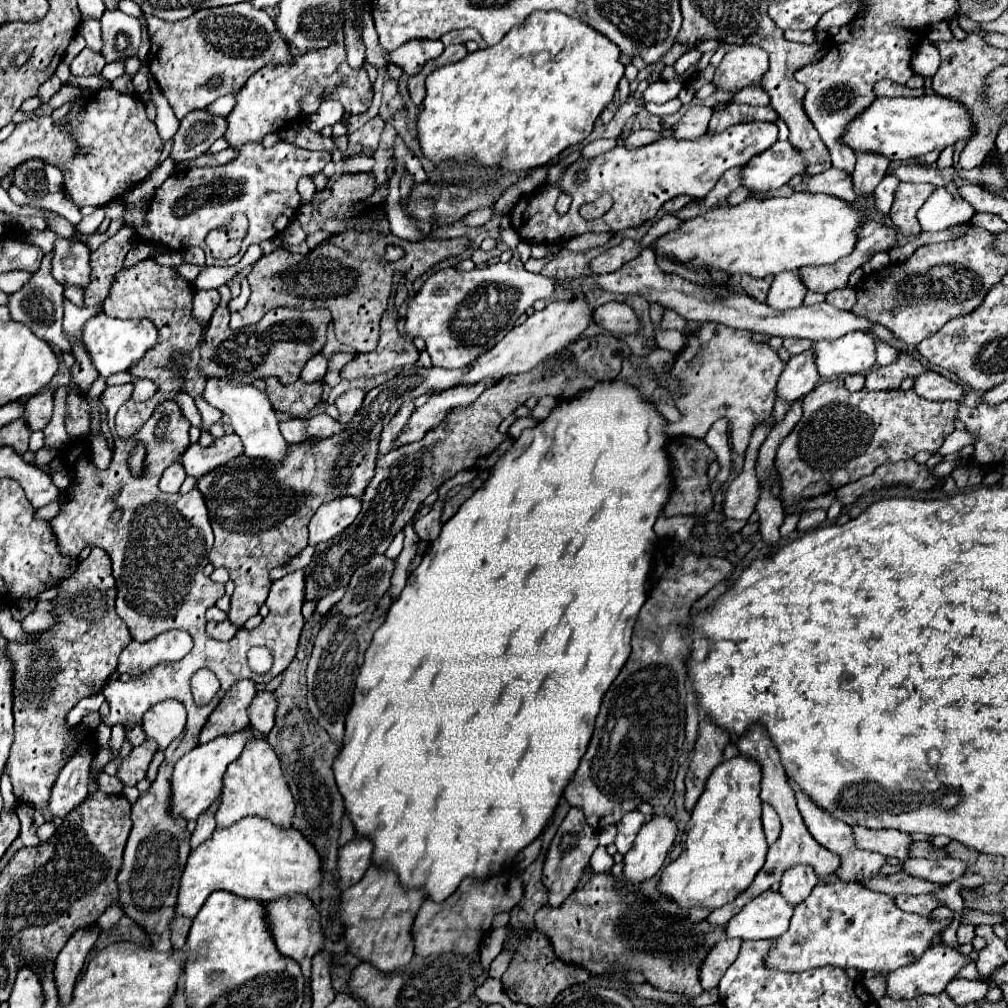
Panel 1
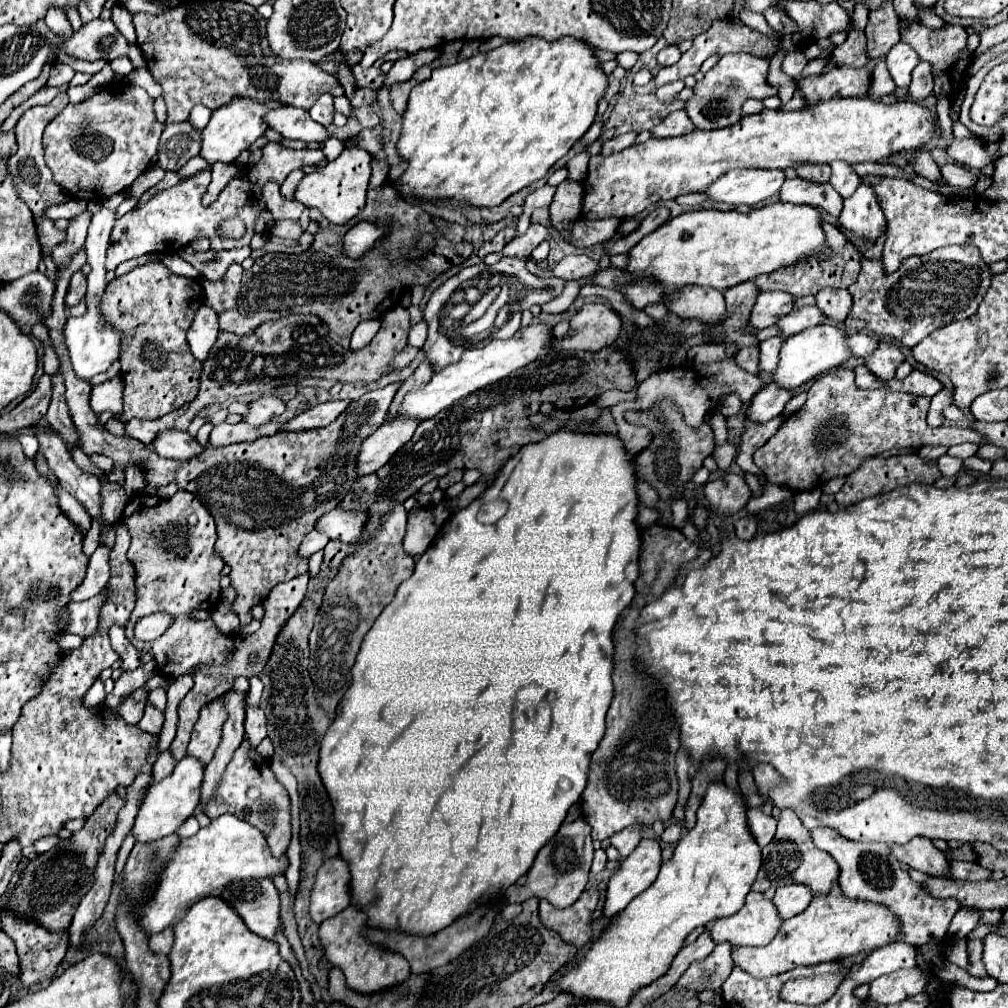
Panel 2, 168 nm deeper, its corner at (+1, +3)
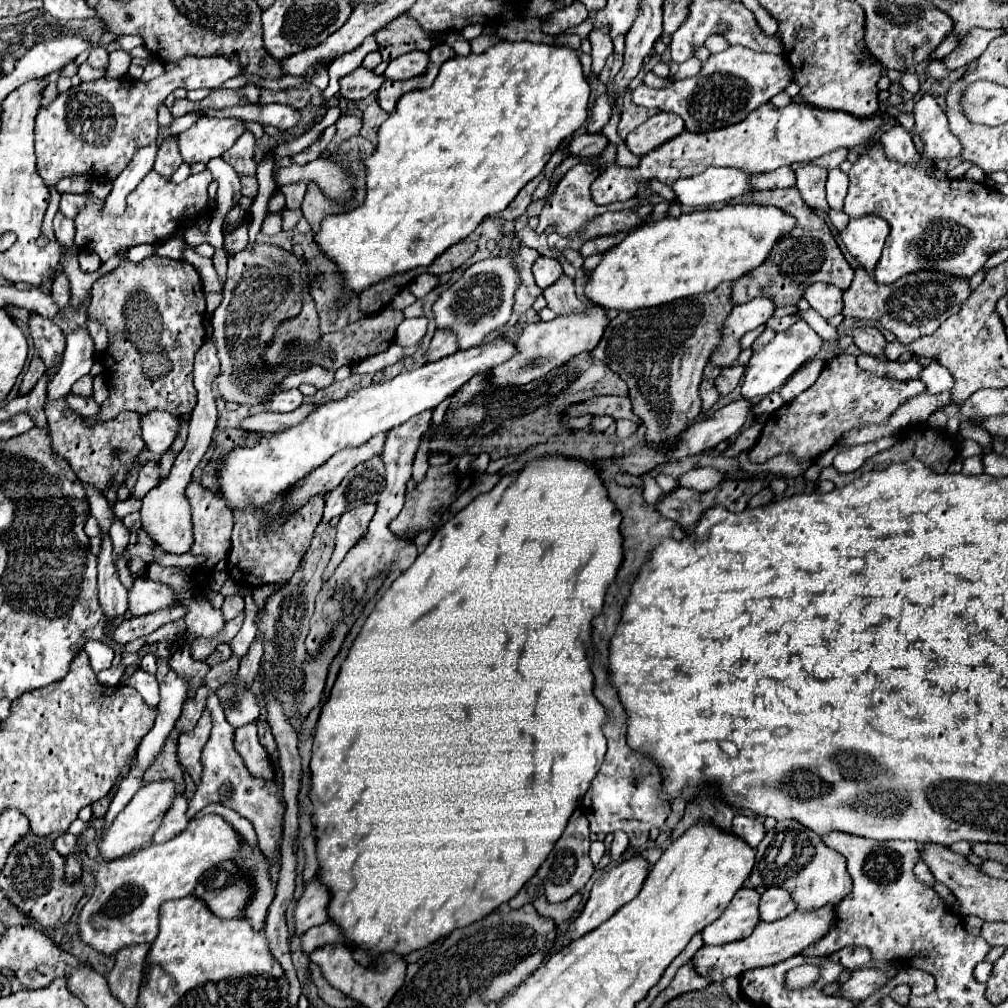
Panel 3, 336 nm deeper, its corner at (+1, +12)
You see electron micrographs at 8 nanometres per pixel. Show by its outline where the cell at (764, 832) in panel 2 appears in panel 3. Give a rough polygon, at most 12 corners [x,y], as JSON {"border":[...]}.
{"border":[[736,815],[732,831],[752,849],[764,837],[762,823]]}

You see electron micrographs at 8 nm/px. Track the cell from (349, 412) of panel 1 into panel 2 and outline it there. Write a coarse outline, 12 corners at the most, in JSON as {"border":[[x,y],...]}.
{"border":[[330,400],[304,410],[282,430],[312,430],[332,424],[350,400]]}

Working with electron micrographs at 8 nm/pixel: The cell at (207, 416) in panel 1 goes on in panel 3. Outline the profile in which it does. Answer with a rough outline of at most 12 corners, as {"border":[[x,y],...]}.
{"border":[[320,365],[286,377],[279,390],[310,383],[326,389],[334,383],[334,373]]}

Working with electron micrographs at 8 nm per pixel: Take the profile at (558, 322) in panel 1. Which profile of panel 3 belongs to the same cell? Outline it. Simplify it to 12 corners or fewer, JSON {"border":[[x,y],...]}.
{"border":[[496,337],[318,405],[216,459],[230,511],[438,407],[514,355]]}

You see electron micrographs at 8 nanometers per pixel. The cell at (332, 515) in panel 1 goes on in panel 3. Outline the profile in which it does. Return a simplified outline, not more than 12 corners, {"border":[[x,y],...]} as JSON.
{"border":[[376,505],[346,511],[324,571],[328,581],[346,553],[366,535]]}

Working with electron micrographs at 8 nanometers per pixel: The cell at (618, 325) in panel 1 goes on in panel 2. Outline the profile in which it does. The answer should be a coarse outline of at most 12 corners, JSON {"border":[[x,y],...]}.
{"border":[[584,304],[554,348],[598,352],[618,338],[620,316]]}

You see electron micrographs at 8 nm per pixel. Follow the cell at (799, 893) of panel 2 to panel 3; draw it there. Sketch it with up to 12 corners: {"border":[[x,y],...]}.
{"border":[[770,887],[760,897],[760,921],[784,919],[794,909],[790,893]]}

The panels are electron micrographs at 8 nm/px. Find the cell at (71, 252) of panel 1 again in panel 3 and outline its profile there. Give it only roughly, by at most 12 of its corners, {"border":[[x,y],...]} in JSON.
{"border":[[60,195],[60,211],[74,219],[80,205],[86,203],[86,195]]}

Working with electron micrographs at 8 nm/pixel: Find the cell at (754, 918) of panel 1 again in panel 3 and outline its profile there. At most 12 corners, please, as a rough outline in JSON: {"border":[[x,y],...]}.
{"border":[[742,887],[702,931],[704,945],[746,939],[758,923],[756,889]]}

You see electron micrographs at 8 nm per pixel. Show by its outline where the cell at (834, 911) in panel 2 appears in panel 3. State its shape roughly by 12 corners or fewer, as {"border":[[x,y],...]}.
{"border":[[834,907],[758,923],[690,959],[712,983],[776,965],[818,941]]}

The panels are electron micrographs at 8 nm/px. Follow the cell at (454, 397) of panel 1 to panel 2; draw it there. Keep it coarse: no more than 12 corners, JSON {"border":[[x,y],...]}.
{"border":[[420,418],[384,422],[358,452],[372,474],[416,432]]}

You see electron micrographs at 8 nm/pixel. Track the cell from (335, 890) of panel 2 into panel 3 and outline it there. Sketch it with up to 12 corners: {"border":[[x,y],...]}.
{"border":[[320,881],[306,887],[294,909],[298,935],[328,921],[330,893]]}

